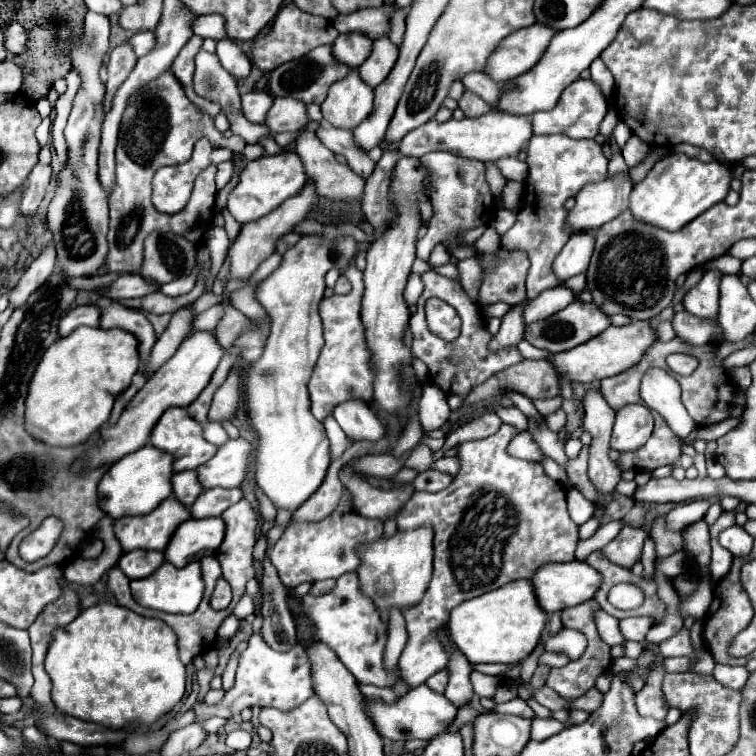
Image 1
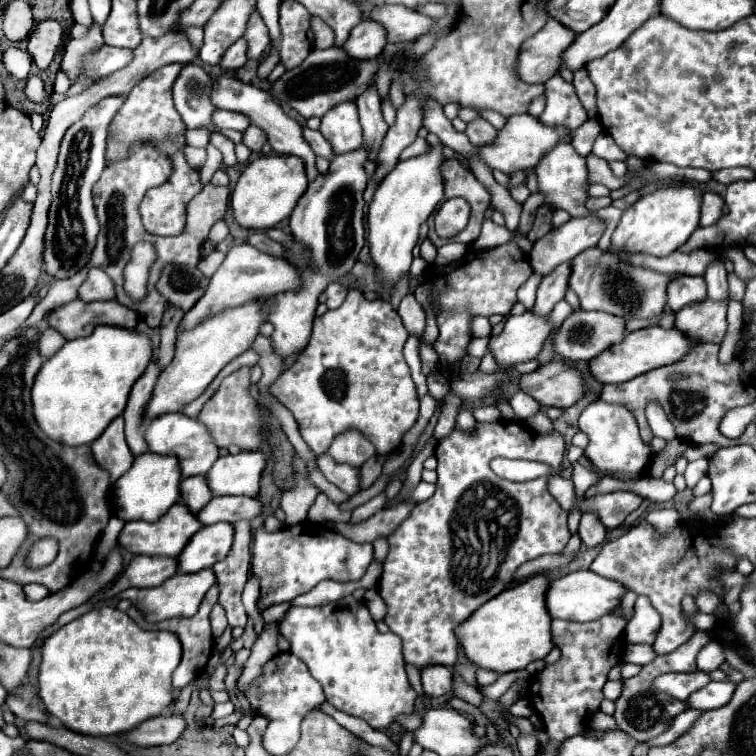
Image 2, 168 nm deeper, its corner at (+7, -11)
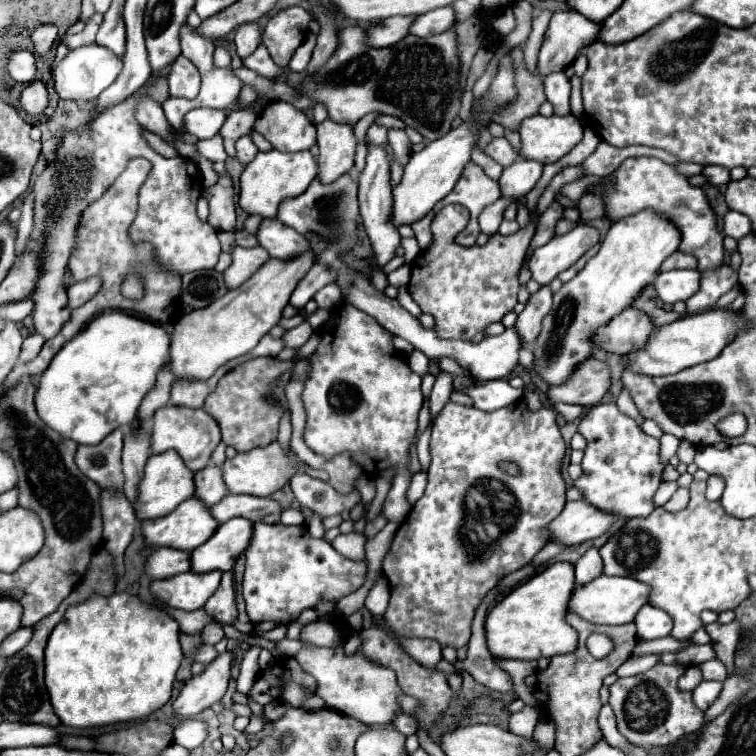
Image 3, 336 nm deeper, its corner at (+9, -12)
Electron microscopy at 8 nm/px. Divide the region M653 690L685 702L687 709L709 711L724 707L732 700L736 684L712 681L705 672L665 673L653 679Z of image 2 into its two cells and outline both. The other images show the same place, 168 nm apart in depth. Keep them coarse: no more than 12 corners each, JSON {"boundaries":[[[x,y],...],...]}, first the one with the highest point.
{"boundaries":[[[705,672],[665,673],[653,690],[685,702],[711,679]],[[710,681],[685,701],[687,709],[709,711],[732,700],[736,684]]]}

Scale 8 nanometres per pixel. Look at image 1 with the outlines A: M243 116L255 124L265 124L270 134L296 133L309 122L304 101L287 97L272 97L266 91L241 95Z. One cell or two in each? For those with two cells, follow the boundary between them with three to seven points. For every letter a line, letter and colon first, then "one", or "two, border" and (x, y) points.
A: two, border (274, 97), (264, 117), (264, 123)

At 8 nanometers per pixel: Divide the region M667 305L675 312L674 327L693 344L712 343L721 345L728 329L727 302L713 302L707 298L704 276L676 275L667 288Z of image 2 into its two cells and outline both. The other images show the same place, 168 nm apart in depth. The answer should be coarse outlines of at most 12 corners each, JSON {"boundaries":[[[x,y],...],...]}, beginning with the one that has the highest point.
{"boundaries":[[[676,275],[667,288],[672,312],[707,299],[704,276]],[[706,299],[675,312],[674,327],[693,344],[721,345],[727,302]]]}

